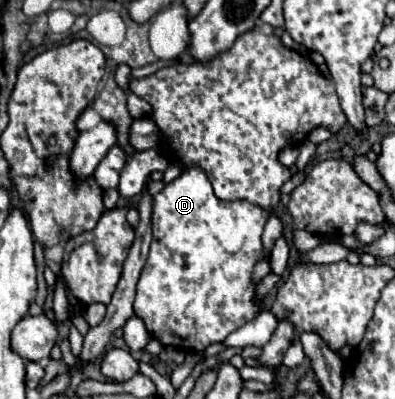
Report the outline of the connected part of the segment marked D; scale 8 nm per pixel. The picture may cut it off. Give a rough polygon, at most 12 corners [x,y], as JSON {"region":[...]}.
{"region":[[187,168],[153,196],[135,316],[201,352],[255,320],[269,212]]}

